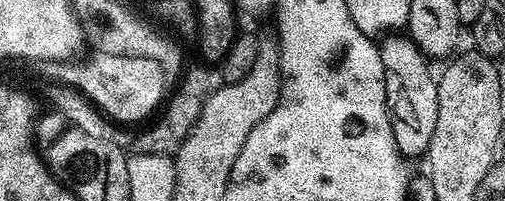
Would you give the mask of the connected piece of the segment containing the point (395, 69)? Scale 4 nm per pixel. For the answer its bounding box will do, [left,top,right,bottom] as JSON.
[378,35,438,158]

